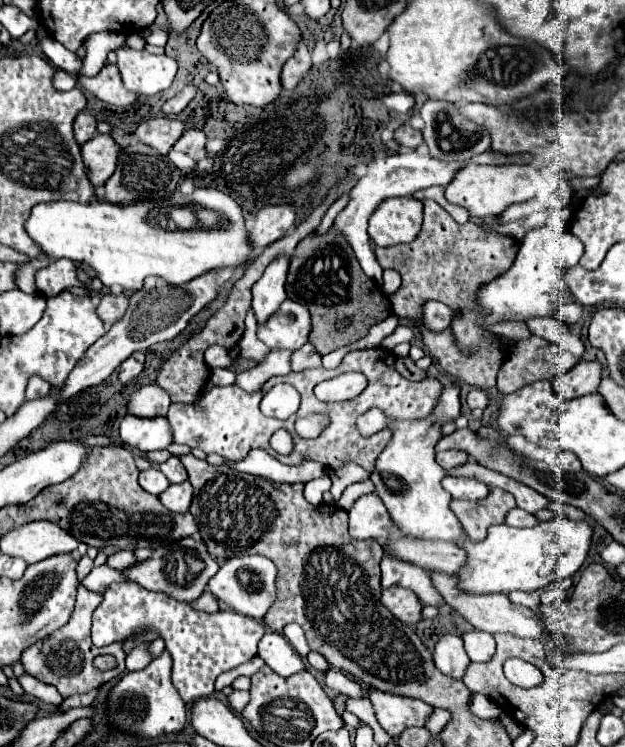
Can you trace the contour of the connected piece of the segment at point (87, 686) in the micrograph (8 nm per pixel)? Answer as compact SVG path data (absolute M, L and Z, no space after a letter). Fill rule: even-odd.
M78 587L78 597L76 597L76 607L74 607L74 613L70 617L70 621L60 627L58 631L50 633L46 639L34 643L32 647L28 647L24 653L22 653L22 665L24 665L24 671L32 677L36 677L38 681L42 683L48 683L48 685L54 685L58 689L58 693L66 699L70 695L76 695L76 693L88 693L90 689L96 689L104 683L108 683L110 679L118 677L118 675L124 675L126 667L124 667L124 641L118 641L110 647L94 647L92 639L90 639L90 621L92 621L92 613L94 609L100 605L102 601L102 593L94 593L94 591L88 591L86 587ZM98 655L114 655L116 661L118 661L118 667L114 671L98 671L94 667L94 657Z

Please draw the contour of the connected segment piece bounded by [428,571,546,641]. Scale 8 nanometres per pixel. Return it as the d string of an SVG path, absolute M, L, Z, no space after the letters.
M428 571L430 579L434 583L434 589L444 597L444 601L458 611L472 627L482 629L486 633L512 633L516 637L534 637L534 639L546 639L546 627L542 619L534 615L532 609L526 609L522 605L514 605L508 595L504 593L490 593L490 595L470 595L458 587L458 579L454 575L446 575L440 571Z

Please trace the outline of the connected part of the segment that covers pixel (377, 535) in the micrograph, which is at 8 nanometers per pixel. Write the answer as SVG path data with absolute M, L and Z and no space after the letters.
M376 493L362 495L348 511L350 535L354 539L388 539L392 533L392 519Z

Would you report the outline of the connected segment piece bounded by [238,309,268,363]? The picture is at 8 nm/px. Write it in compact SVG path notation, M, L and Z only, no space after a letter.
M252 309L246 313L244 322L246 330L244 337L238 343L238 347L242 349L242 357L244 359L252 359L252 361L260 363L264 359L264 355L268 353L268 347L262 341L258 341L258 337L256 337L256 325L258 325L258 321L256 321L256 315L254 315Z

